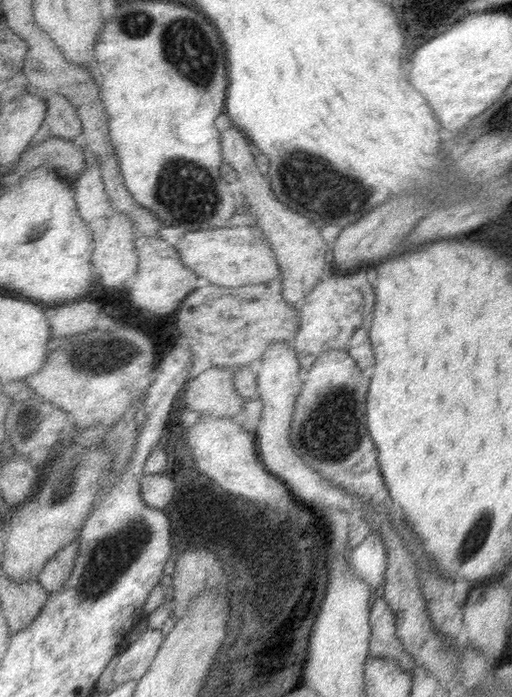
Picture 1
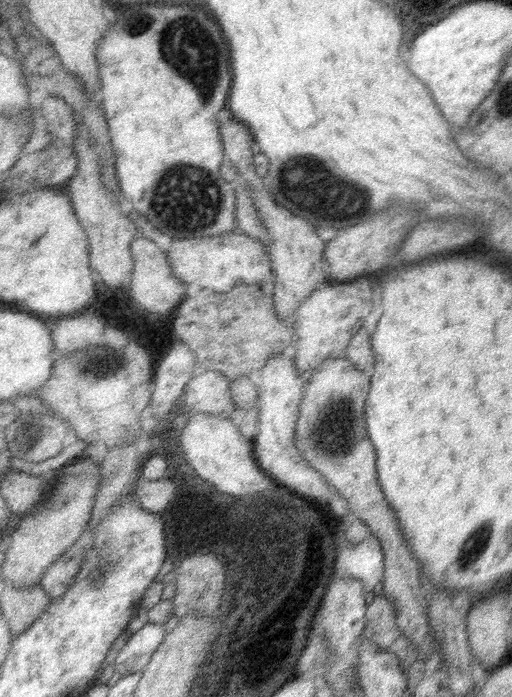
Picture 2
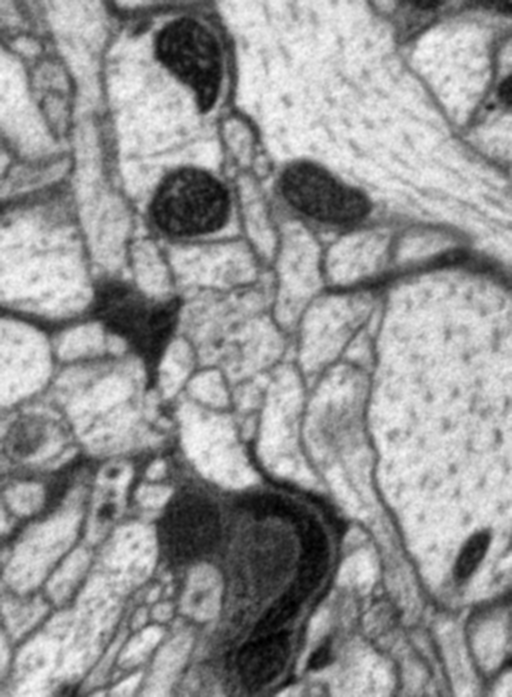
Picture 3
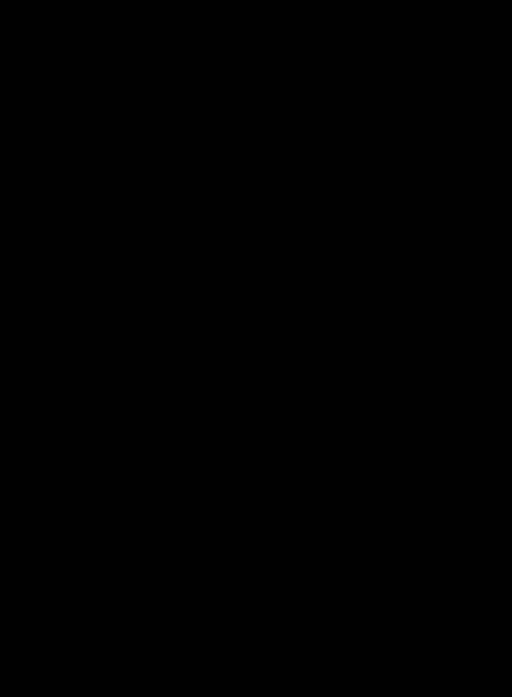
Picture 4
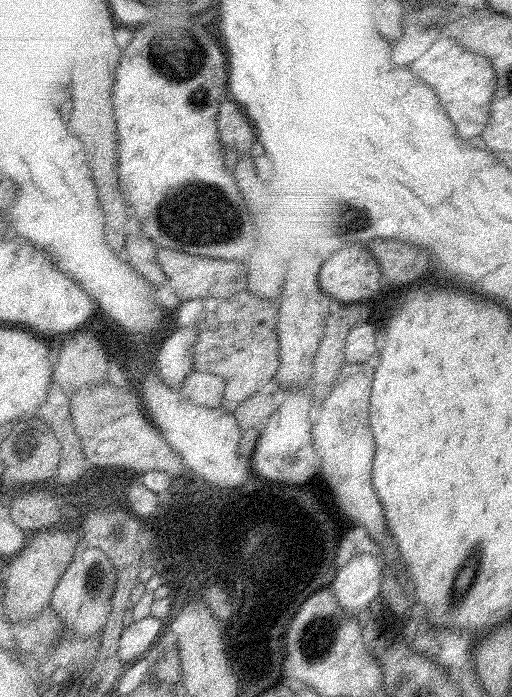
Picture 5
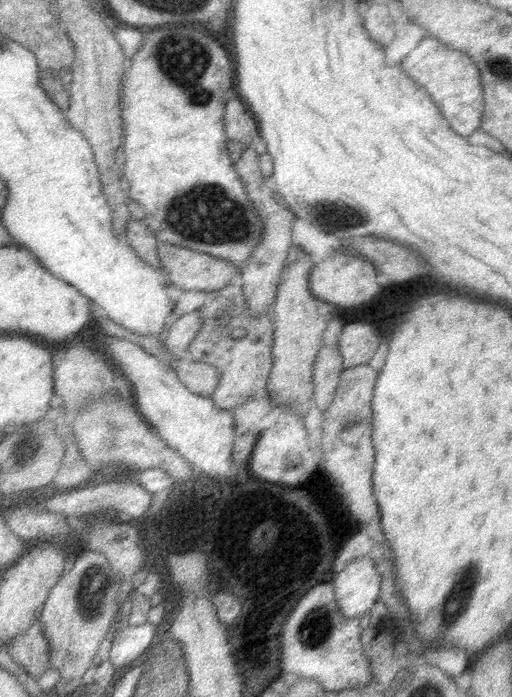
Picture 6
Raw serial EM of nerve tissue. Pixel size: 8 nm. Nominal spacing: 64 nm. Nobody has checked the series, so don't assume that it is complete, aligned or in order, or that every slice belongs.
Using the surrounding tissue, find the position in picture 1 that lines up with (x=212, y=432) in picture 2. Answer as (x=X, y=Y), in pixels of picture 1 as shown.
(x=214, y=428)

